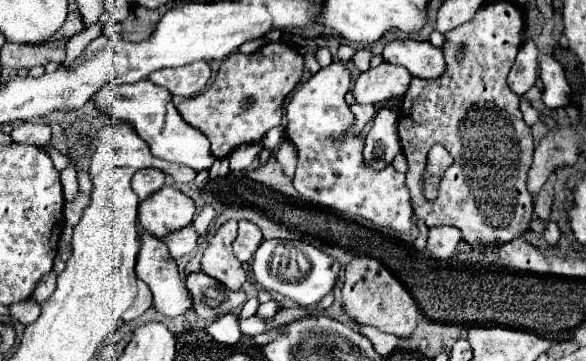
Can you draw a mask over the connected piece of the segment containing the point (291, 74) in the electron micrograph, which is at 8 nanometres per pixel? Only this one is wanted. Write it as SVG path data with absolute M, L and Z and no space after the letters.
M282 41L268 43L250 55L232 53L220 65L214 83L198 97L182 101L176 109L188 125L196 127L210 139L214 157L224 159L238 145L258 143L268 133L268 129L282 123L284 99L298 85L302 71L302 57L292 45Z

